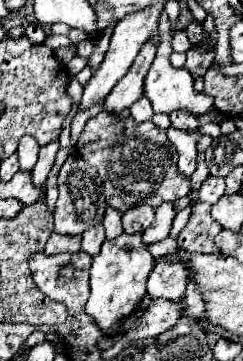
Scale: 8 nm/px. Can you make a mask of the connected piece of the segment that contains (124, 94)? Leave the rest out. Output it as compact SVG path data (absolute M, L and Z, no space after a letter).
M145 42L139 56L135 58L129 72L115 84L105 100L105 110L111 114L119 114L123 108L131 108L143 96L143 78L155 58L155 44Z

